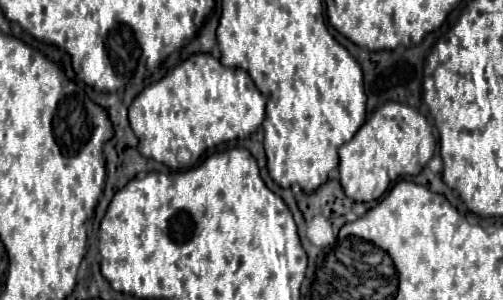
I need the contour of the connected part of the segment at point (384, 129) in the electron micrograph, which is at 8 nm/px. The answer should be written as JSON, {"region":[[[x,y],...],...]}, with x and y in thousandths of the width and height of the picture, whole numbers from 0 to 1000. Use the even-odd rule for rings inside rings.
{"region":[[[797,343],[757,350],[706,457],[674,497],[678,617],[702,670],[750,670],[793,590],[833,583],[857,537],[869,490],[857,410],[825,363]]]}

